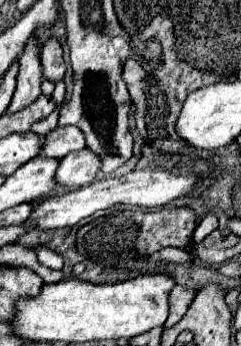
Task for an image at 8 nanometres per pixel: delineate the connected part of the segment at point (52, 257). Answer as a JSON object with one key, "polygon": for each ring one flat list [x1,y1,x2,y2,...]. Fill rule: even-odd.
{"polygon":[[35,245,33,251,37,253,37,259,45,265,45,267,51,267,51,269,61,269,63,267,63,259,51,251,47,245]]}

